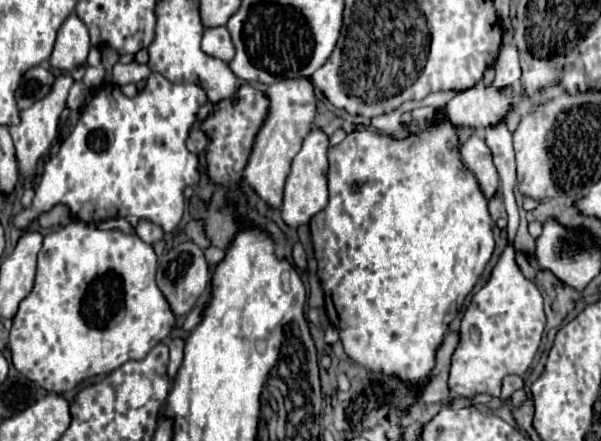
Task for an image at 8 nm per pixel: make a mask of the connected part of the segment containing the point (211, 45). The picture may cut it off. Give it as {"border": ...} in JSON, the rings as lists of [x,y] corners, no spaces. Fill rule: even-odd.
{"border":[[[225,26],[221,28],[207,28],[203,32],[203,42],[201,50],[213,58],[219,58],[223,62],[231,62],[235,56],[235,48],[231,42],[231,36]]]}

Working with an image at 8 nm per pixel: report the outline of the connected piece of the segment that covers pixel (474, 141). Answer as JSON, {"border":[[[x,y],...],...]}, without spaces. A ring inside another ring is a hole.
{"border":[[[471,136],[463,146],[461,146],[461,160],[471,170],[479,182],[481,192],[485,194],[487,202],[495,196],[497,192],[497,170],[491,160],[491,152],[485,144],[483,138]]]}

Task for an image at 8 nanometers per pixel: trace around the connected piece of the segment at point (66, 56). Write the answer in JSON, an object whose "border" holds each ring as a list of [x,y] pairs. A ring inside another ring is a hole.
{"border":[[[71,14],[63,26],[59,28],[57,42],[53,48],[53,54],[49,58],[49,64],[63,72],[73,72],[77,66],[83,66],[87,62],[89,54],[89,32],[81,20],[77,20],[75,14]]]}

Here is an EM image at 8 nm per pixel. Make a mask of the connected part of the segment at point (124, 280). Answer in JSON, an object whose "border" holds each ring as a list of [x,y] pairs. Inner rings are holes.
{"border":[[[71,222],[69,226],[61,228],[59,232],[51,232],[43,238],[43,248],[39,252],[39,260],[37,260],[37,276],[35,276],[35,286],[31,290],[31,294],[19,304],[17,316],[13,318],[13,328],[9,332],[9,350],[11,350],[11,360],[13,366],[29,380],[33,380],[35,384],[39,384],[41,388],[45,388],[47,392],[55,392],[55,394],[67,394],[71,392],[79,382],[83,382],[85,378],[97,376],[97,374],[107,374],[113,372],[115,368],[123,366],[129,360],[141,360],[147,356],[147,352],[157,346],[163,338],[169,336],[173,324],[175,324],[175,316],[163,296],[163,292],[157,288],[155,284],[155,272],[157,272],[157,254],[155,250],[145,244],[139,236],[135,234],[123,234],[121,230],[97,230],[95,226],[87,224],[87,222]]]}

